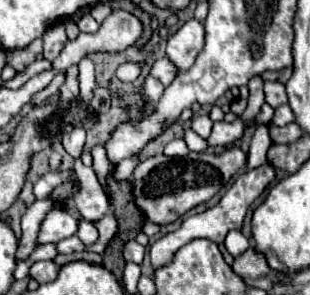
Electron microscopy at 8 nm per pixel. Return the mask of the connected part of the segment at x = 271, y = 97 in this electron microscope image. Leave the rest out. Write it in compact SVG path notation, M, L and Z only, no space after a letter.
M267 81L265 83L265 103L269 103L271 107L279 107L287 103L285 85L281 85L279 81Z

